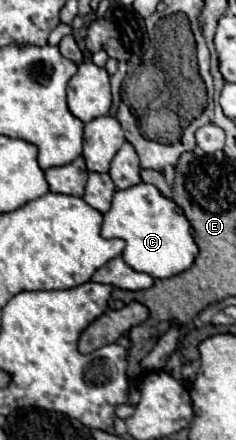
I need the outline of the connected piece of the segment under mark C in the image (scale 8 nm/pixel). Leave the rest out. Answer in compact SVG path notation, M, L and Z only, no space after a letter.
M138 183L130 189L114 193L112 207L104 213L102 237L124 239L124 263L134 271L148 273L154 279L168 279L190 269L194 257L198 255L198 247L190 233L190 223L182 209L172 199L162 197L160 191L148 183Z

